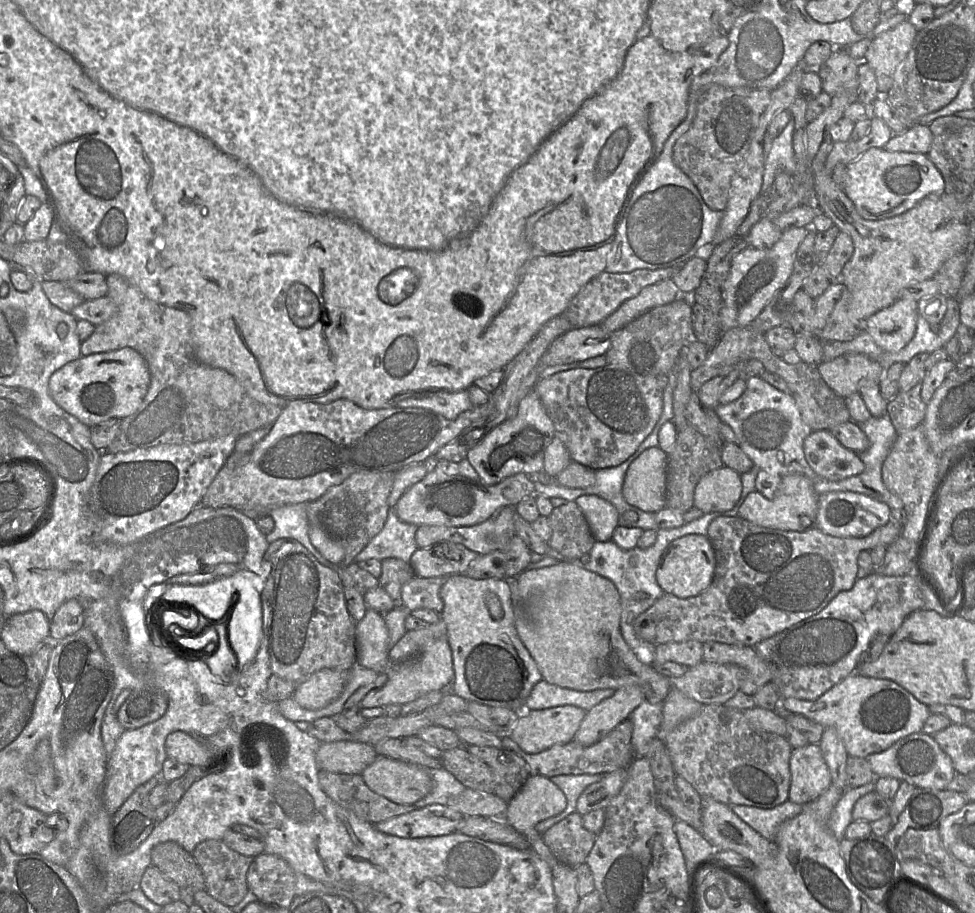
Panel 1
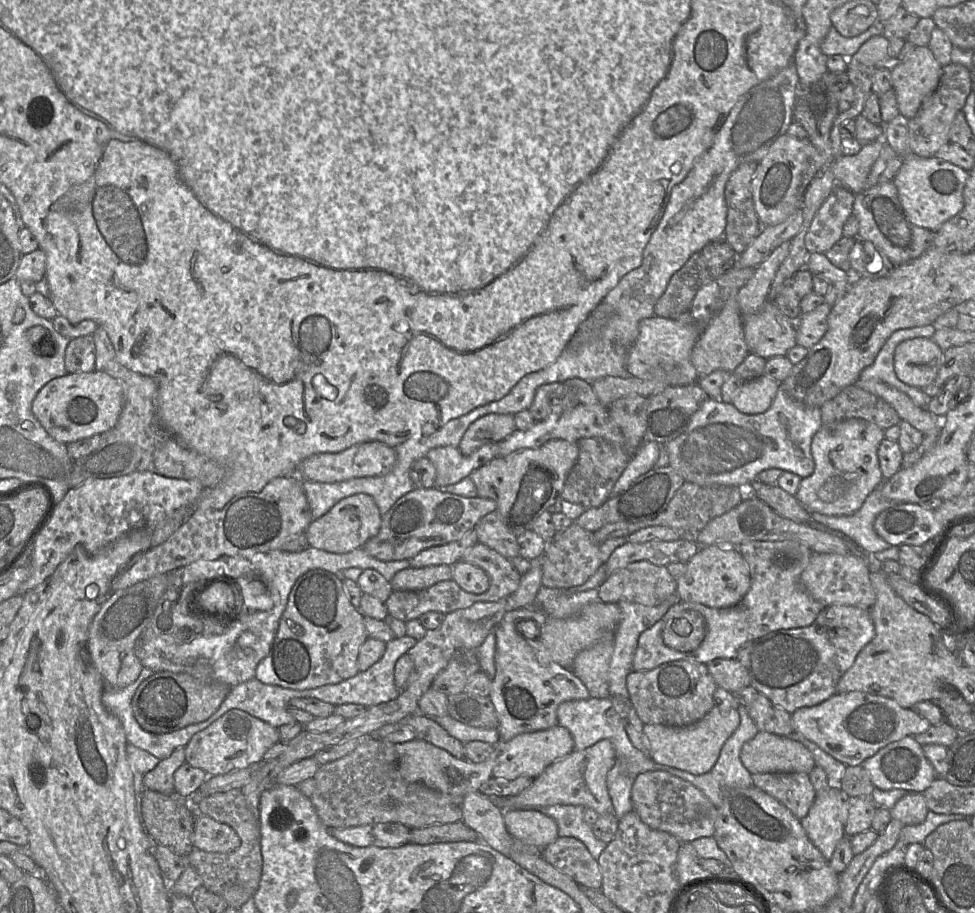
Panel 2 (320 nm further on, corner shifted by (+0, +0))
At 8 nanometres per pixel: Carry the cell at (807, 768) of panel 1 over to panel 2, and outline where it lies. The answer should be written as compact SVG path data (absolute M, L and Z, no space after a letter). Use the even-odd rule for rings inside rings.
M838 786L816 794L806 817L800 820L809 840L830 861L839 841L845 837L847 796Z

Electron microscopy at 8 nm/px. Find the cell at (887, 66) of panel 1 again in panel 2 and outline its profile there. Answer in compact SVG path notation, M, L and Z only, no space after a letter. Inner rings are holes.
M915 46L907 57L890 66L900 119L907 121L938 87L943 67L928 46Z

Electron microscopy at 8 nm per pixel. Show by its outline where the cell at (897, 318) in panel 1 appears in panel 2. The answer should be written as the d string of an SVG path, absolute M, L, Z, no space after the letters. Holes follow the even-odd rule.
M930 338L901 342L894 352L894 370L903 383L922 389L931 384L941 367L943 351Z

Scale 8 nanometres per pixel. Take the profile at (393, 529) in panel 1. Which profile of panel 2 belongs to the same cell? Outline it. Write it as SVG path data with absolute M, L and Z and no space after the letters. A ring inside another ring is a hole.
M310 546L301 552L278 549L256 553L250 557L222 556L215 560L198 560L169 572L170 586L164 600L136 639L134 652L142 666L155 673L187 673L200 681L221 683L232 688L255 678L258 664L271 650L289 594L303 574L314 569L326 570L337 575L348 568L374 569L386 580L391 581L398 571L408 567L408 559L381 561L369 555L362 547L341 554ZM243 576L263 583L265 593L269 594L271 600L269 609L245 611L243 604L238 608L227 602L229 610L235 609L228 617L213 617L201 611L198 601L214 581L236 583L234 580Z

